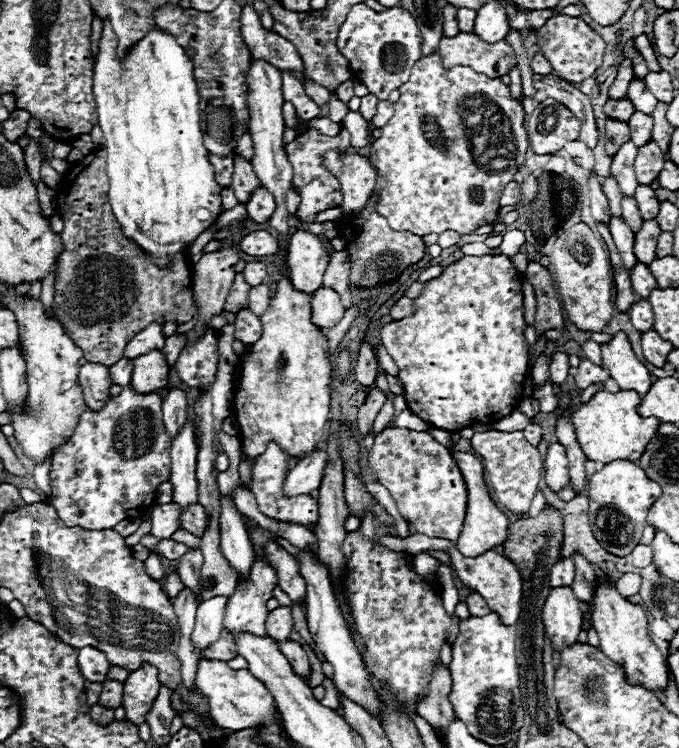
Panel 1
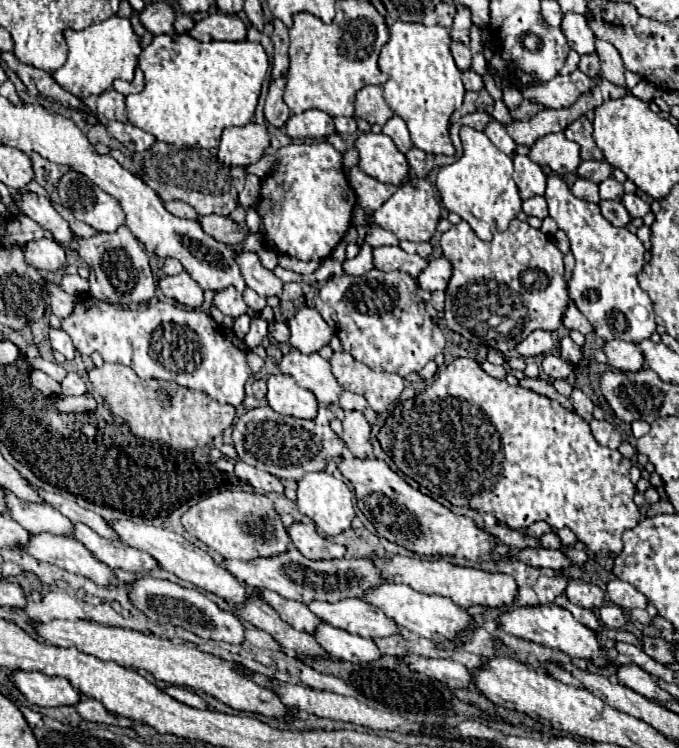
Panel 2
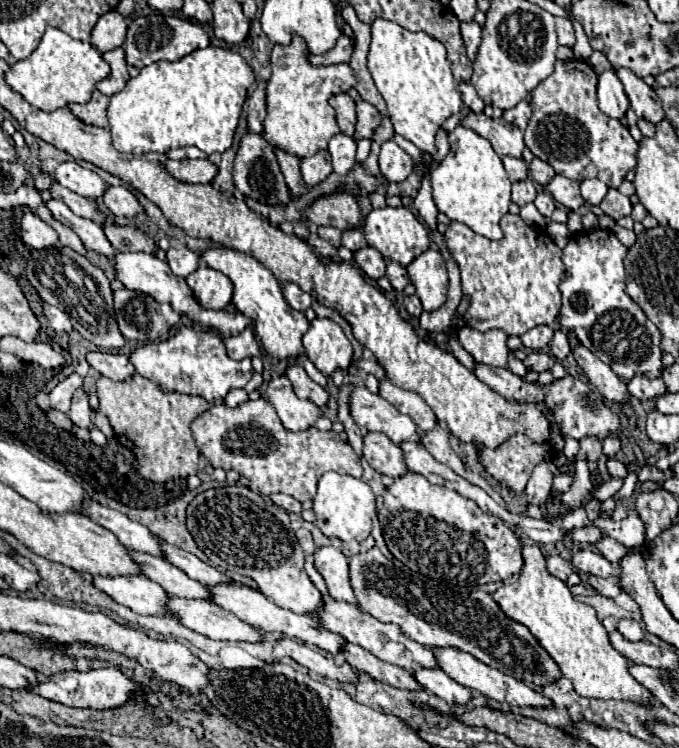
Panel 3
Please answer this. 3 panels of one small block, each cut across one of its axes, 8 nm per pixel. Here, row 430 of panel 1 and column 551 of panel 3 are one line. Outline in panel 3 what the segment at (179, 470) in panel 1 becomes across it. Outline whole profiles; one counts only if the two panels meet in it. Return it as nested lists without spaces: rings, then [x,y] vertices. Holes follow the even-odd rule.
[[[554,176],[554,178],[550,180],[550,184],[546,186],[546,190],[554,196],[556,202],[560,202],[562,206],[566,206],[566,208],[572,210],[572,212],[578,210],[578,208],[584,204],[584,200],[582,200],[582,196],[580,196],[580,186],[578,186],[578,182],[570,180],[570,178]]]

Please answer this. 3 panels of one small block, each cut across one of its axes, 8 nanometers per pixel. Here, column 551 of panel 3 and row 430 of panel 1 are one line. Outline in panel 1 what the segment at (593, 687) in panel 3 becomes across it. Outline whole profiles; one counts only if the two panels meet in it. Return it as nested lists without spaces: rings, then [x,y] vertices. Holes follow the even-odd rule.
[[[602,390],[572,412],[570,422],[586,460],[608,464],[614,460],[636,462],[642,456],[648,440],[652,440],[656,434],[660,420],[652,420],[652,416],[640,416],[636,412],[636,404],[640,404],[640,394],[634,390],[620,390],[616,394]]]

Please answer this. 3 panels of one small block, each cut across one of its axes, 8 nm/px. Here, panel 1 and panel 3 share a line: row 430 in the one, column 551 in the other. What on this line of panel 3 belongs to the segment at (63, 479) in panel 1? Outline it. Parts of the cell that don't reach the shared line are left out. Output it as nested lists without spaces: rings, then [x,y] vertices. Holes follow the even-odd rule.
[[[558,60],[552,76],[548,76],[548,80],[542,80],[530,92],[532,116],[530,116],[526,132],[524,132],[524,142],[536,158],[548,162],[556,170],[556,174],[560,174],[560,176],[566,176],[576,182],[582,182],[586,178],[598,178],[608,188],[618,188],[624,182],[626,174],[636,168],[638,142],[630,136],[628,128],[624,128],[620,124],[620,120],[608,118],[606,114],[600,112],[598,102],[596,102],[596,84],[598,84],[598,76],[588,62],[584,62],[584,60],[566,60],[566,62]]]

